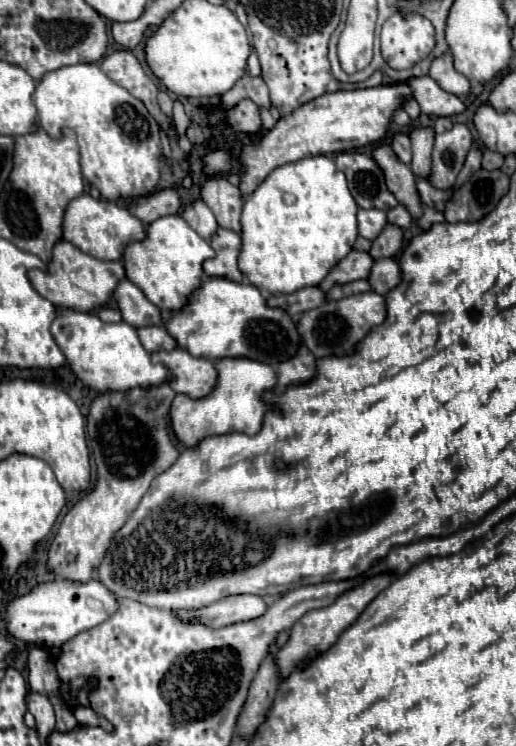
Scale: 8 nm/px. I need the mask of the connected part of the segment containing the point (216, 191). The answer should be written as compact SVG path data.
M209 178L201 186L203 202L213 210L221 228L241 232L239 216L243 208L243 194L227 178Z

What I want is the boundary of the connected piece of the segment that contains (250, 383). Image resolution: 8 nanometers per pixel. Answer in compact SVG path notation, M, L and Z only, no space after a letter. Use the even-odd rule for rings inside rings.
M221 358L215 362L219 380L215 390L201 400L193 400L185 394L177 394L171 404L171 428L179 442L187 448L197 448L199 442L207 436L221 436L231 432L243 434L257 434L263 426L263 416L273 408L271 404L265 406L263 392L275 388L275 370L269 364L247 360L247 358Z

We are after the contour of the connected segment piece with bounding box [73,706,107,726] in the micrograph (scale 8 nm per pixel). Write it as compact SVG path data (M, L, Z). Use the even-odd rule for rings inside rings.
M77 706L73 712L79 720L79 724L95 724L95 726L105 726L107 722L103 720L103 716L95 716L95 712L91 708L81 708Z

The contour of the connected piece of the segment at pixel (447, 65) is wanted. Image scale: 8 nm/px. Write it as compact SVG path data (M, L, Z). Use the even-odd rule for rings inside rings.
M449 52L433 60L429 76L443 90L447 90L447 92L451 92L455 96L467 96L469 94L469 80L453 68L453 56Z

